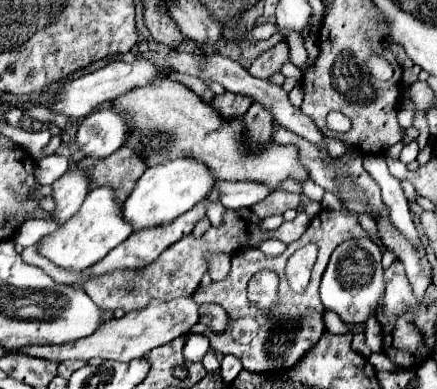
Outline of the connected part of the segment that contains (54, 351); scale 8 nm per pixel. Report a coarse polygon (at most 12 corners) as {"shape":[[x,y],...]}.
{"shape":[[192,298],[152,300],[88,338],[22,352],[130,362],[198,322]]}

